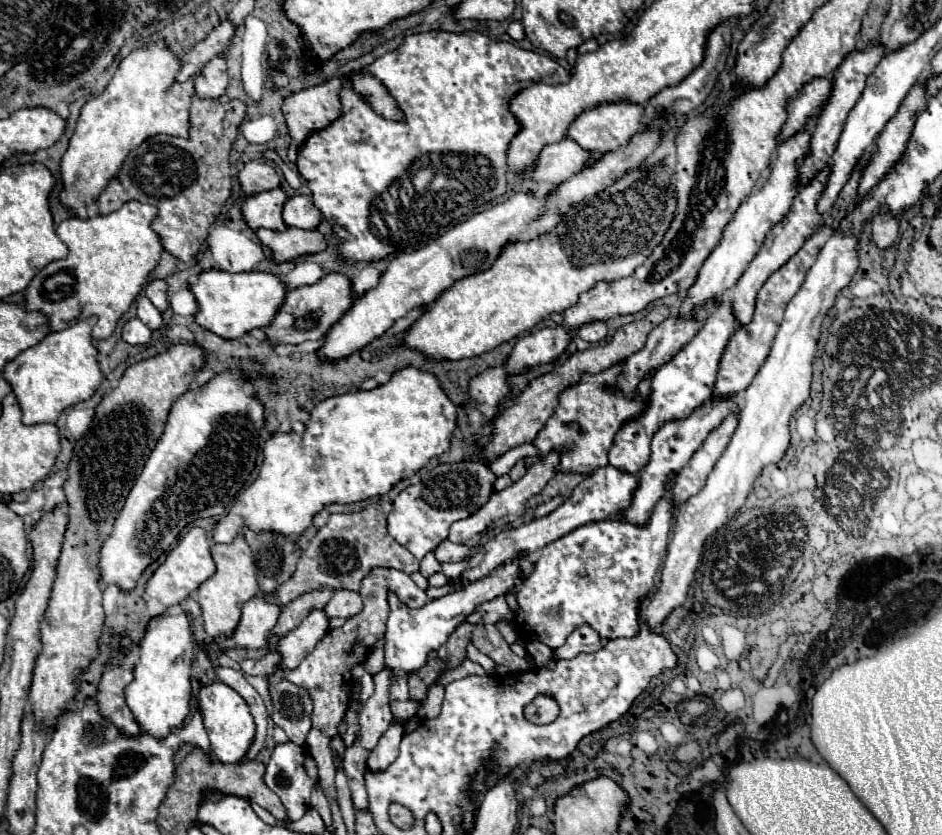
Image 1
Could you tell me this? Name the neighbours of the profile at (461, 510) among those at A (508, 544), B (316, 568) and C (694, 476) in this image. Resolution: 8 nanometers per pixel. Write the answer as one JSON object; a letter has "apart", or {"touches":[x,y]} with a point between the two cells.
{"A":"apart","B":{"touches":[394,538]},"C":"apart"}

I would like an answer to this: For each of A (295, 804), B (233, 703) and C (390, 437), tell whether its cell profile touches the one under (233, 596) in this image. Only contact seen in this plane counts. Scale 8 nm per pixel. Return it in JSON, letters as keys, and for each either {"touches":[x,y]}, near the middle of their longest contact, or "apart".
{"A":"apart","B":"apart","C":{"touches":[227,542]}}

